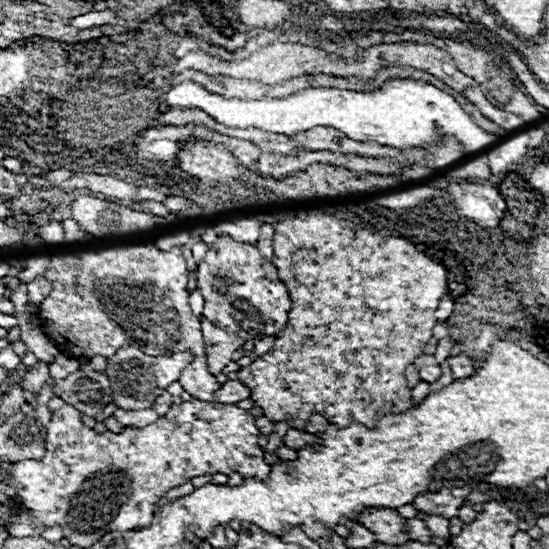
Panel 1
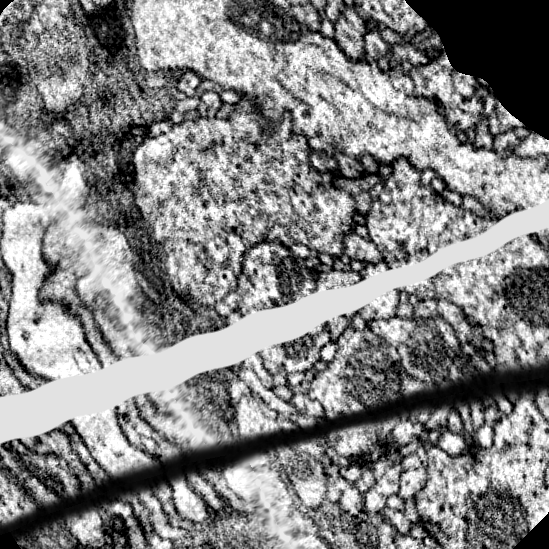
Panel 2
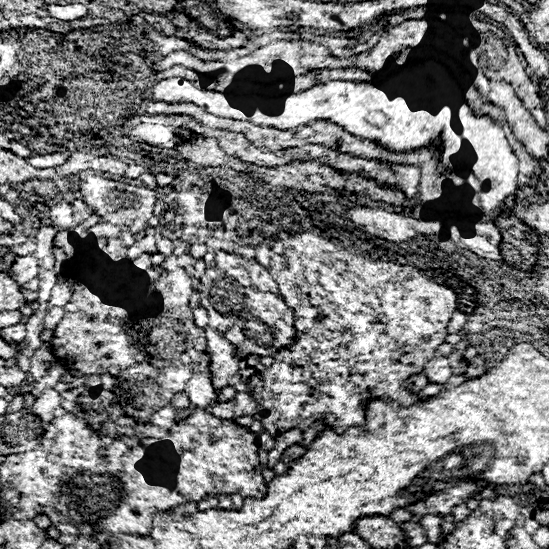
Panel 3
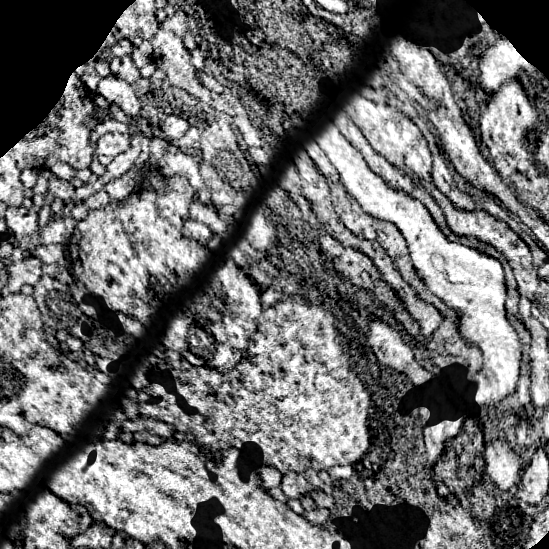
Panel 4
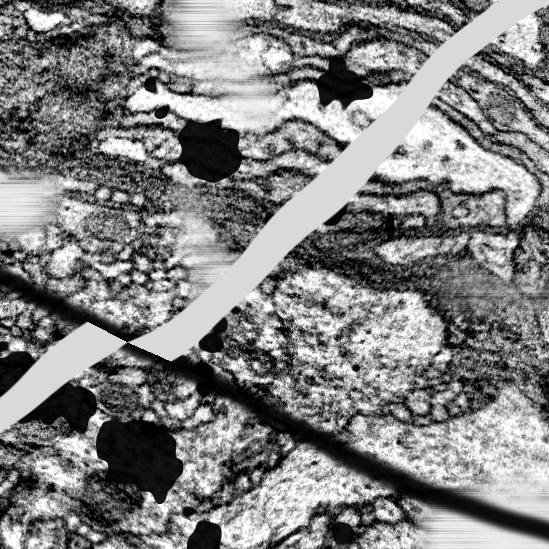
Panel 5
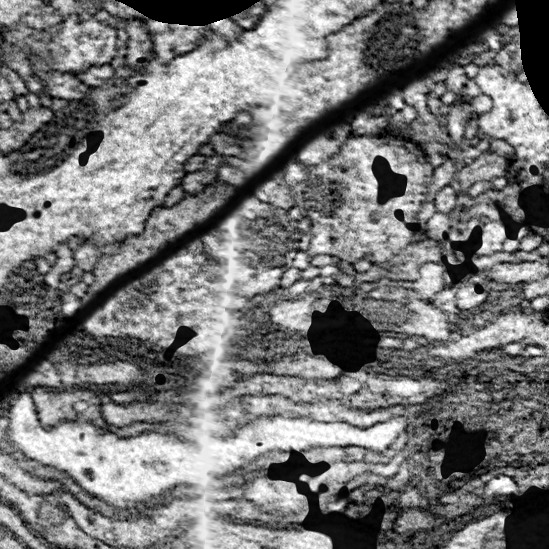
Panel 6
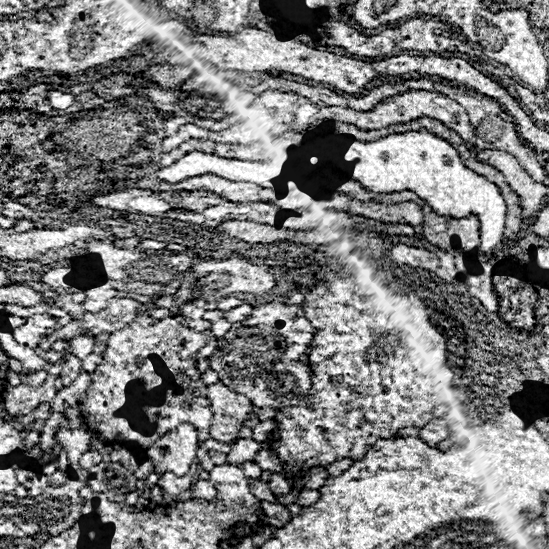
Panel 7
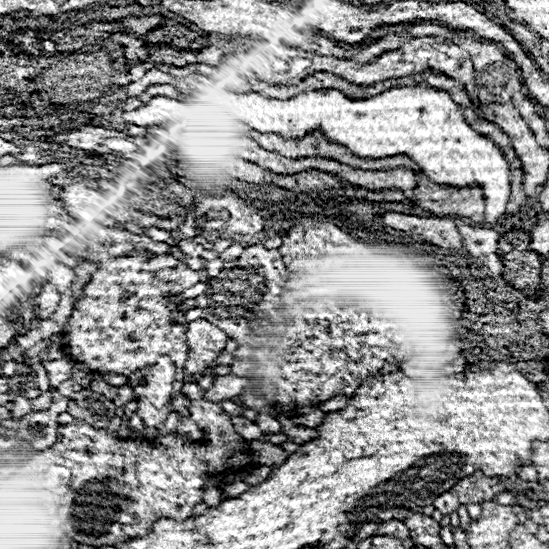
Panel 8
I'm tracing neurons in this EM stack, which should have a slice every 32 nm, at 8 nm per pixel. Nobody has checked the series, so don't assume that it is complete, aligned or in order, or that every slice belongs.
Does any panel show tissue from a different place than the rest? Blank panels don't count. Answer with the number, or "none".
none

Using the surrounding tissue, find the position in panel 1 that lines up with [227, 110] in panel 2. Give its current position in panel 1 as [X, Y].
[410, 379]

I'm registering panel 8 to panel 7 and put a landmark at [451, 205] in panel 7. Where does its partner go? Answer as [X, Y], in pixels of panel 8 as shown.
[453, 169]

